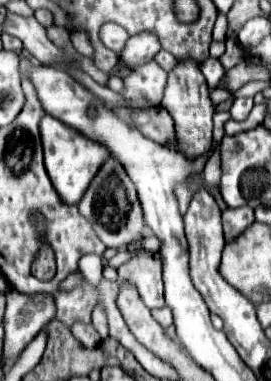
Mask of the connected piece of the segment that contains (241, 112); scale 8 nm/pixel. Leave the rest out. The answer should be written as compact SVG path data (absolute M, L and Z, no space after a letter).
M237 98L231 106L231 118L233 120L245 120L253 108L253 98Z

